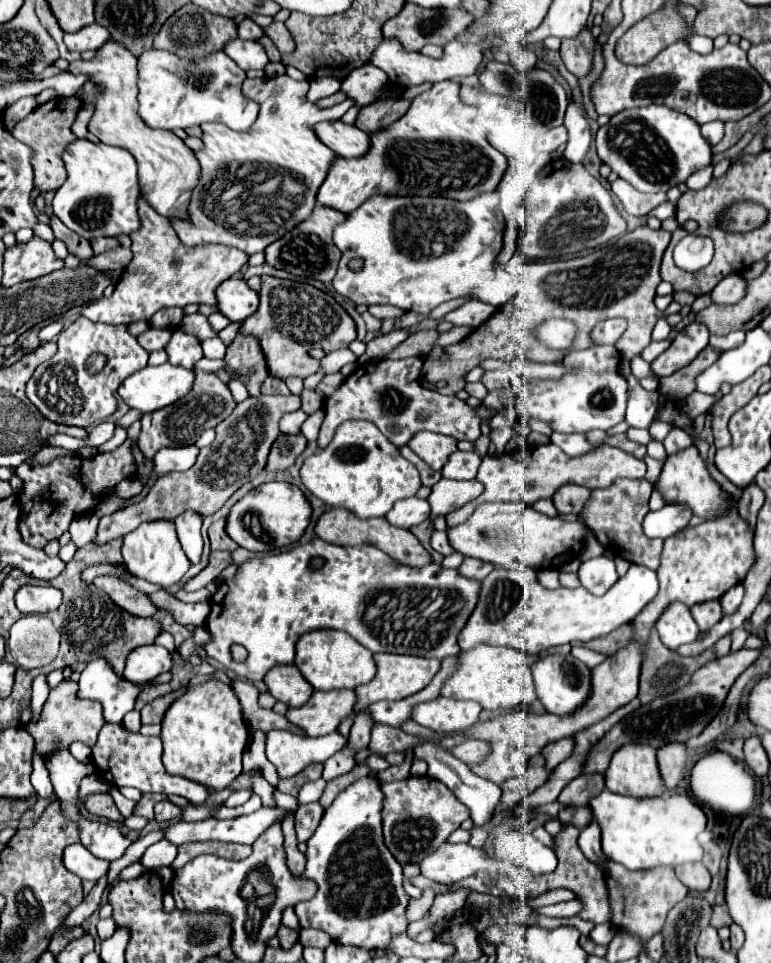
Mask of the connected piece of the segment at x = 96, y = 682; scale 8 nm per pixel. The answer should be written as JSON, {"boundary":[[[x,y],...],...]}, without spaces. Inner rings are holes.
{"boundary":[[[105,659],[91,661],[77,685],[77,697],[99,701],[103,709],[117,709],[117,723],[121,723],[123,715],[133,709],[139,695],[139,685],[117,677]]]}

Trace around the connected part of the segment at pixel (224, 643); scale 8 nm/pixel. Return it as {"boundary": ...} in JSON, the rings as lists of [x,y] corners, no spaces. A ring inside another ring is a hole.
{"boundary":[[[313,537],[305,545],[297,545],[285,552],[269,552],[243,561],[231,579],[225,579],[219,589],[211,595],[211,611],[205,619],[205,627],[211,633],[209,643],[205,643],[205,653],[209,659],[219,661],[223,667],[231,669],[247,681],[261,681],[267,669],[279,663],[293,663],[297,639],[315,629],[341,629],[347,631],[369,651],[389,651],[399,655],[419,655],[443,659],[445,655],[457,655],[457,635],[467,623],[469,615],[477,605],[481,585],[479,581],[461,577],[455,569],[445,569],[441,565],[425,565],[411,569],[399,565],[387,553],[373,545],[341,547],[325,543]],[[319,557],[323,565],[319,569],[311,567],[311,561]],[[231,645],[243,645],[247,649],[245,661],[235,661],[231,657]]]}

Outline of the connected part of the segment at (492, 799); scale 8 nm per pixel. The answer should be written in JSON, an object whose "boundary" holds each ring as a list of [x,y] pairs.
{"boundary":[[[435,743],[419,745],[419,747],[415,749],[415,757],[425,759],[427,765],[429,765],[427,775],[433,777],[433,779],[437,779],[437,781],[441,781],[443,785],[447,785],[447,787],[451,789],[451,793],[453,793],[463,805],[467,805],[467,809],[471,811],[471,819],[475,821],[477,827],[481,827],[481,825],[485,825],[487,821],[491,821],[491,815],[493,815],[493,811],[495,811],[495,807],[497,807],[497,803],[499,803],[499,797],[501,797],[501,789],[499,789],[495,783],[485,781],[485,779],[473,775],[463,761],[455,759],[451,753],[447,753],[445,749],[441,749],[441,747],[435,745]]]}

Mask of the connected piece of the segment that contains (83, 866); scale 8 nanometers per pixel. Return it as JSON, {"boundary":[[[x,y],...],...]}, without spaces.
{"boundary":[[[81,843],[77,845],[69,845],[65,849],[65,857],[63,863],[69,871],[73,871],[77,877],[84,880],[97,882],[107,871],[109,871],[109,861],[99,859],[95,855],[91,855]]]}

